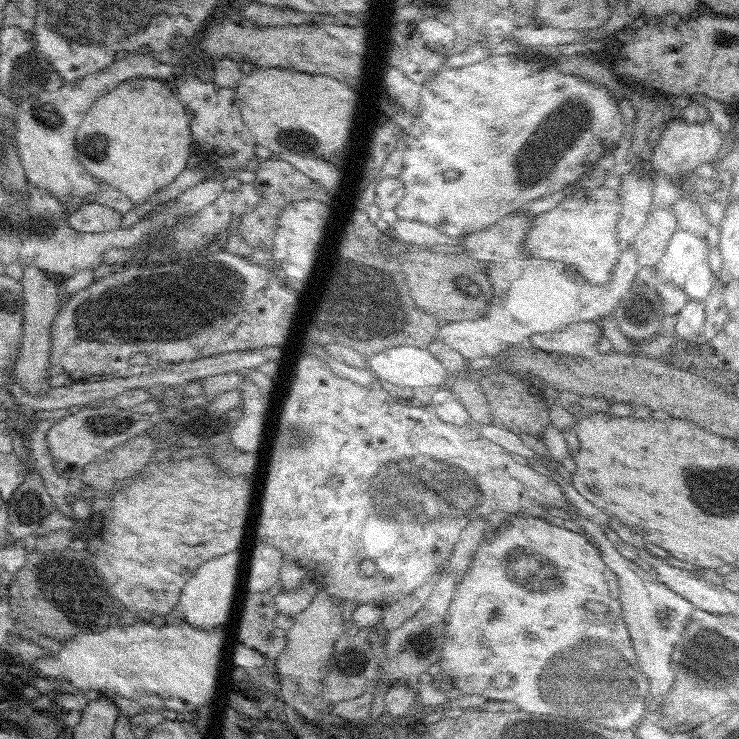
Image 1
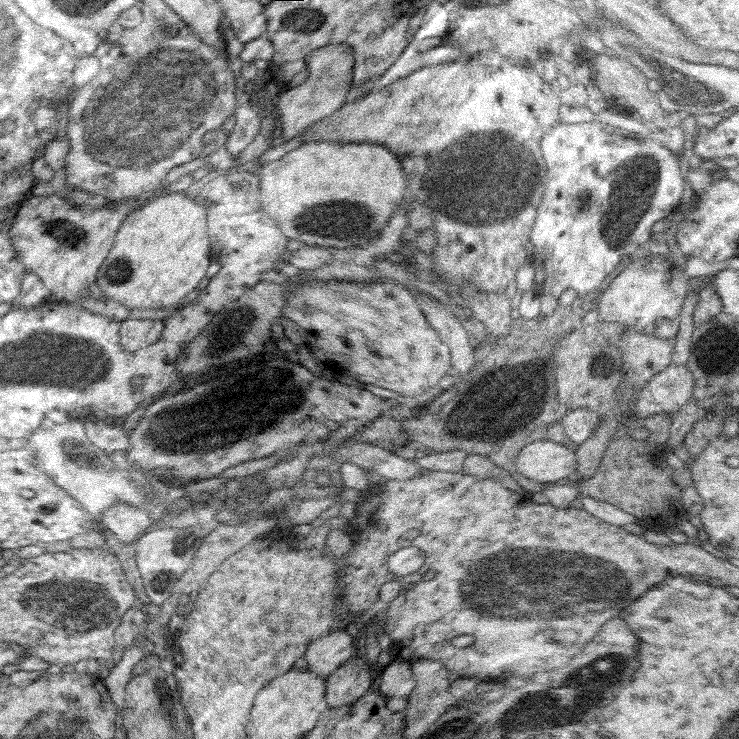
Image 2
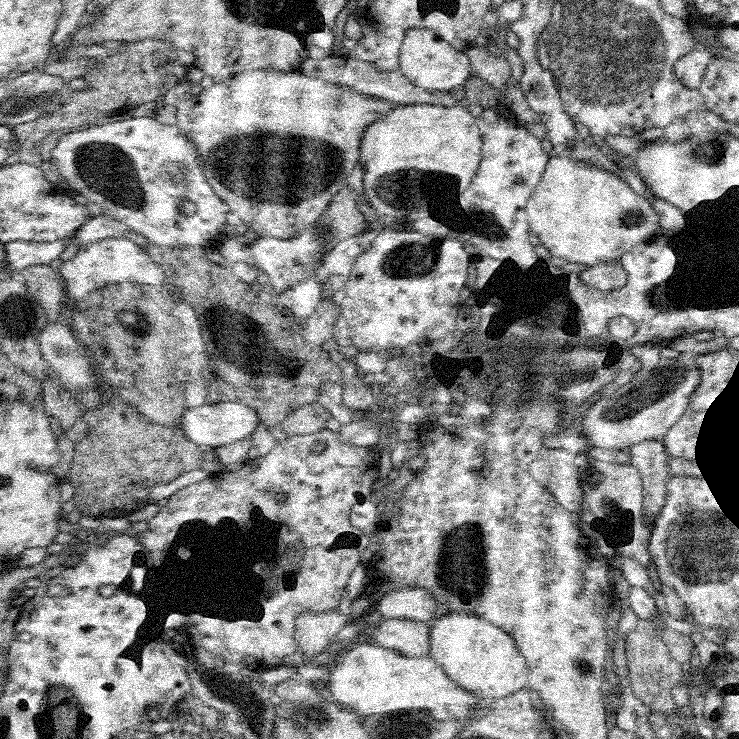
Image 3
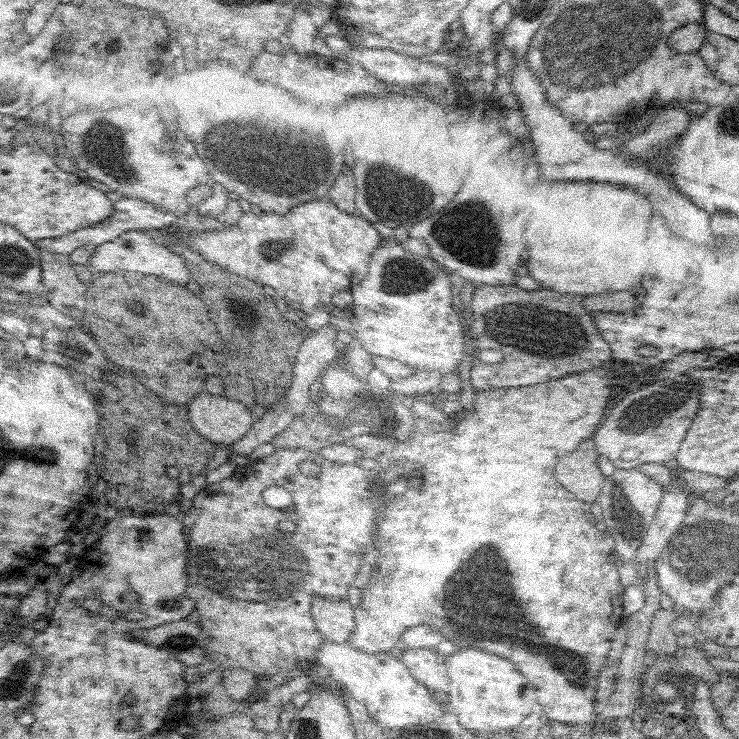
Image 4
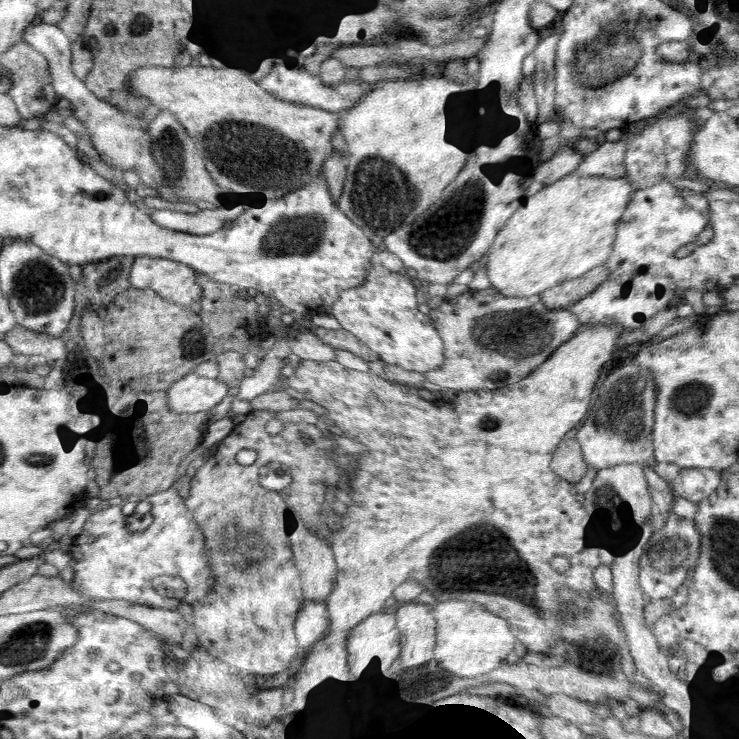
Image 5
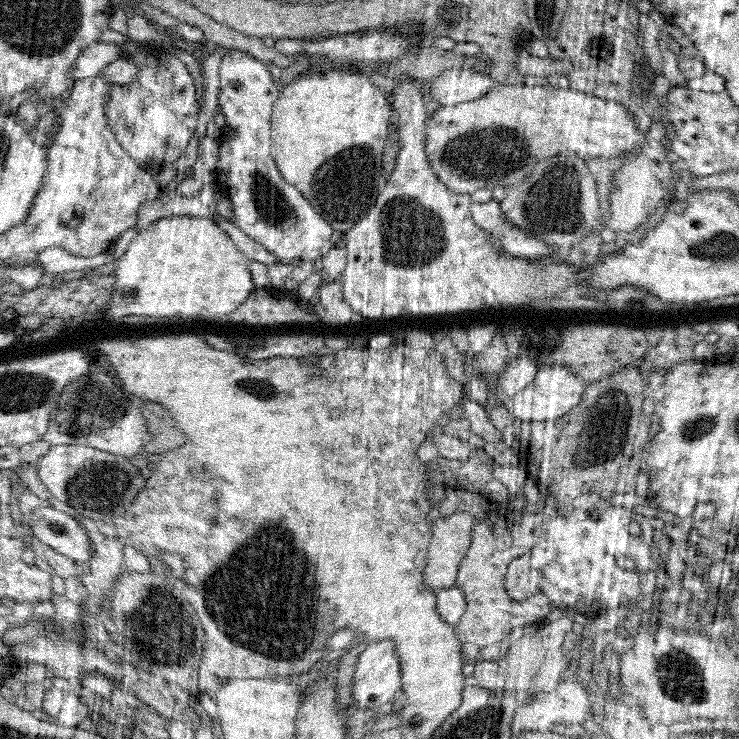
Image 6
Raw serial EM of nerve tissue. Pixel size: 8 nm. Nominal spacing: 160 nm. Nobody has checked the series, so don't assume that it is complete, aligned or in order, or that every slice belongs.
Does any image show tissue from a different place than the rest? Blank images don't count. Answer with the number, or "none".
none

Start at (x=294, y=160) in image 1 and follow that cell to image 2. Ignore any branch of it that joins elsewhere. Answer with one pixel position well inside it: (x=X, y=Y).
(x=440, y=318)

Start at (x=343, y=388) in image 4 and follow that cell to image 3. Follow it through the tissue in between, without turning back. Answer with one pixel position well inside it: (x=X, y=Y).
(x=330, y=398)

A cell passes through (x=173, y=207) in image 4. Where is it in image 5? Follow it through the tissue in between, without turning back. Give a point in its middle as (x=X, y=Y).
(x=120, y=140)

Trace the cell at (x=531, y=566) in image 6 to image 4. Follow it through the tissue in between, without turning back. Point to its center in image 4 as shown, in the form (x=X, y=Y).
(x=92, y=665)

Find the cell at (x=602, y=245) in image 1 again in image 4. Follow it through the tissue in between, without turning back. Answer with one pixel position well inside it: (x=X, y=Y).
(x=136, y=253)

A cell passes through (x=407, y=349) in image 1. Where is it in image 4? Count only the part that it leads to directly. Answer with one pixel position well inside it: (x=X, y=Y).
(x=219, y=420)

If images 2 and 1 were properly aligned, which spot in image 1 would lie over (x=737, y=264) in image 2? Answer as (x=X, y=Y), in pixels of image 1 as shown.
(x=677, y=211)

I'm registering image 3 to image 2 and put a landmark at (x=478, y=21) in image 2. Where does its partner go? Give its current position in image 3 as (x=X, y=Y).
(x=271, y=38)

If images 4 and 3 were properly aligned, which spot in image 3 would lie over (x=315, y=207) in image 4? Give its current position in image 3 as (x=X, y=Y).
(x=312, y=212)

